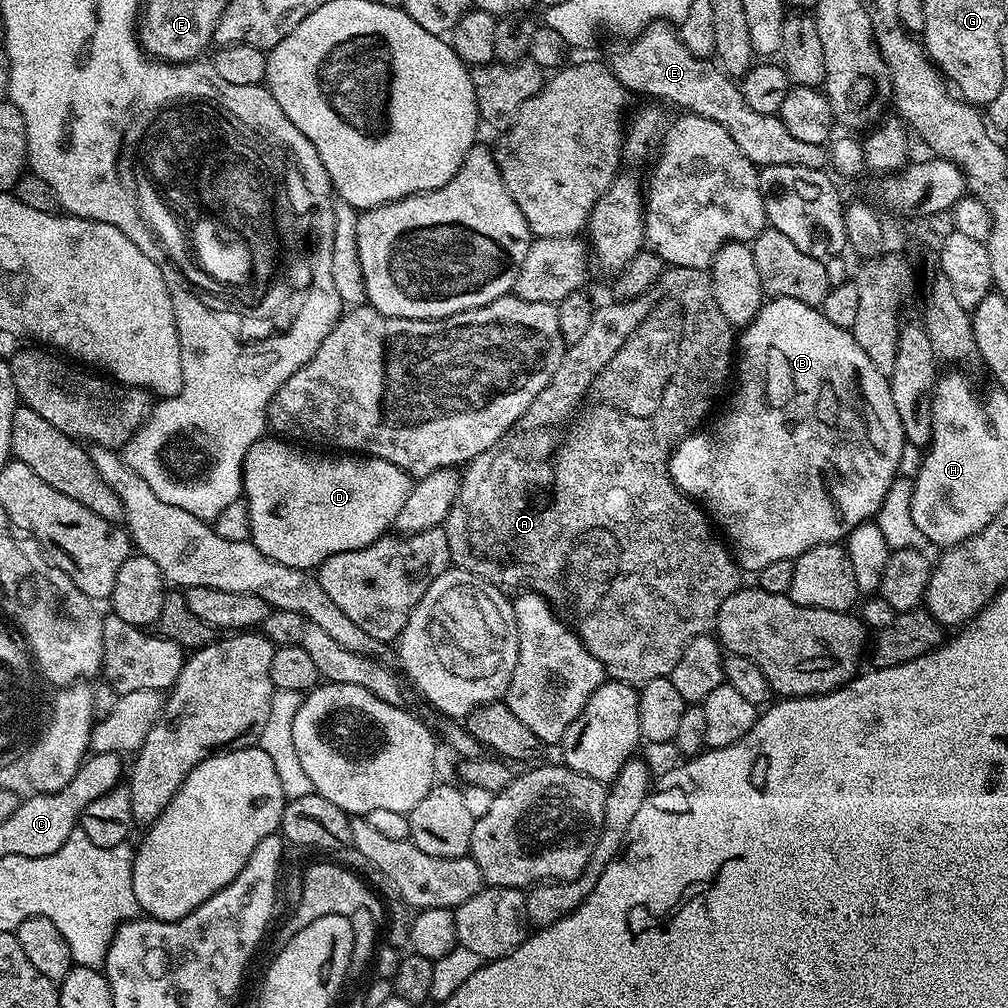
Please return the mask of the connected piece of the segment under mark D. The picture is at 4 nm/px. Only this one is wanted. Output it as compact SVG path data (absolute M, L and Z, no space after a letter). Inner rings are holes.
M268 434L254 442L254 446L250 446L250 450L244 459L244 490L242 496L243 499L248 501L248 509L250 510L250 542L255 548L262 550L262 554L266 554L266 558L270 558L274 562L282 562L282 566L315 570L319 568L323 560L334 554L342 554L346 550L358 550L370 546L379 536L385 535L395 525L398 510L402 510L402 506L406 502L406 494L410 494L410 490L413 488L413 477L405 474L398 466L380 460L376 456L365 456L363 454L307 456L306 453L299 452L296 448L299 447L295 443Z

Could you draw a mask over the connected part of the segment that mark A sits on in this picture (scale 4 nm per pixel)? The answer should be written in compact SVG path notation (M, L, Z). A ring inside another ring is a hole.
M669 267L647 292L632 300L611 303L601 308L599 305L593 311L586 335L565 351L558 370L554 370L554 378L550 378L546 390L534 398L526 414L522 414L522 418L514 422L512 429L497 444L490 446L490 450L468 461L459 477L457 497L442 527L455 567L495 584L497 588L536 592L557 609L564 608L567 623L574 626L586 650L602 662L605 673L623 684L642 686L654 678L671 677L678 658L682 658L682 650L696 636L713 631L716 612L722 602L726 602L726 598L730 598L730 594L734 594L742 584L741 569L725 541L714 531L703 507L685 496L668 473L668 459L676 445L709 419L708 411L716 395L723 390L727 380L729 383L730 369L734 364L734 329L730 322L726 322L722 310L718 310L718 302L714 302L712 277L703 268ZM580 548L588 552L580 556Z

